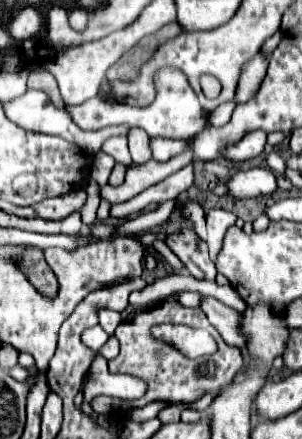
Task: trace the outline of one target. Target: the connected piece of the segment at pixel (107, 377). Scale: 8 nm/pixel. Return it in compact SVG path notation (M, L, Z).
M97 354L88 368L88 378L82 386L82 394L84 394L82 412L96 422L98 414L92 410L92 400L96 396L138 400L146 394L146 382L136 376L130 376L130 374L122 374L122 376L110 374L108 366L106 366L106 358Z

